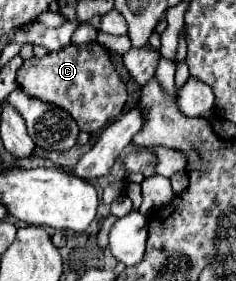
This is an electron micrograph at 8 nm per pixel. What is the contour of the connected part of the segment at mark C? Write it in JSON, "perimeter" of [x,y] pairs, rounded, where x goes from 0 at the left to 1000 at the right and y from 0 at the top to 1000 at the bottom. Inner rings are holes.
{"perimeter":[[[386,153],[369,167],[284,160],[250,181],[208,181],[174,210],[131,203],[97,217],[72,253],[72,295],[140,345],[284,388],[335,459],[369,473],[411,473],[479,438],[513,409],[538,359],[538,310],[504,281],[496,253],[479,253],[462,181],[419,153]]]}

